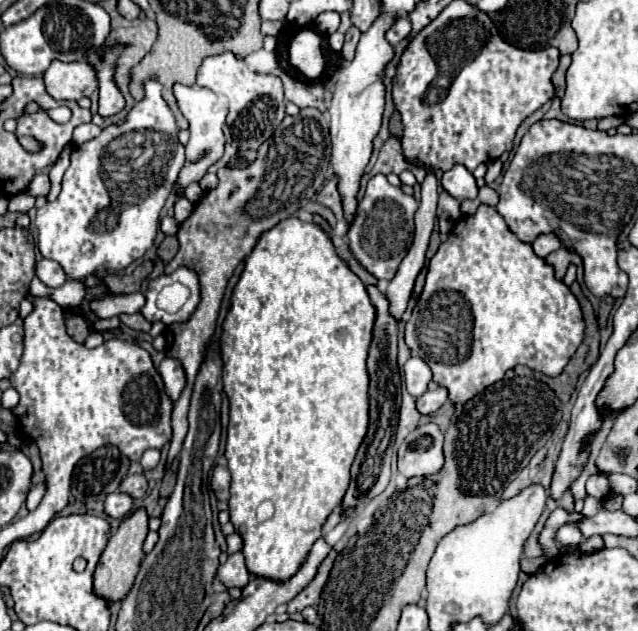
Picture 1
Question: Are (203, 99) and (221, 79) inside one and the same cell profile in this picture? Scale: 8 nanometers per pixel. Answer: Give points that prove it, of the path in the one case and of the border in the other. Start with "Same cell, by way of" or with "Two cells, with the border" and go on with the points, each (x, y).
Two cells, with the border (196, 83), (197, 86), (208, 88), (210, 91), (226, 99), (228, 107), (226, 127), (224, 127), (226, 142)

